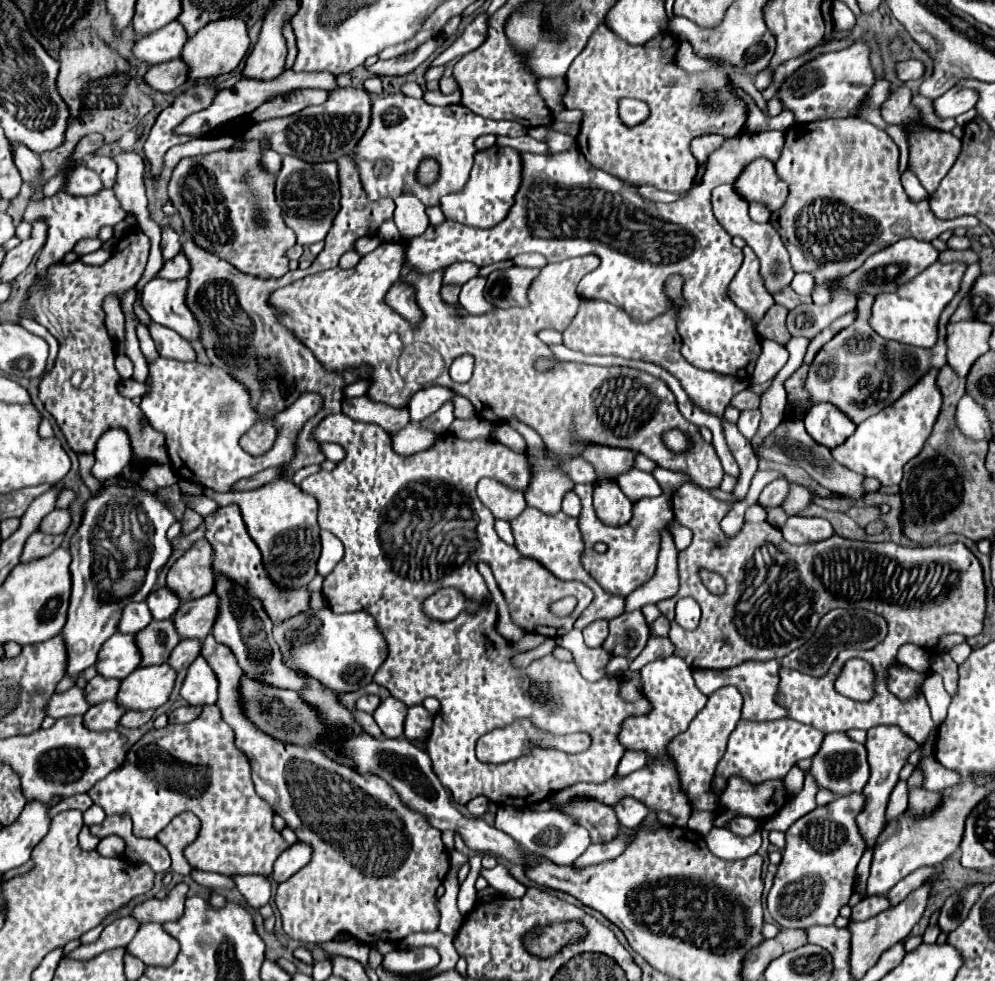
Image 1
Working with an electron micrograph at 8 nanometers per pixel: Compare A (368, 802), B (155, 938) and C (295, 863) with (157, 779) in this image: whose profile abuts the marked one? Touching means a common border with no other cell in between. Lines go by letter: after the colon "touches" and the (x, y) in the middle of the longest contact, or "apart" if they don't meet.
A: touches (246, 757)
B: apart
C: touches (275, 861)

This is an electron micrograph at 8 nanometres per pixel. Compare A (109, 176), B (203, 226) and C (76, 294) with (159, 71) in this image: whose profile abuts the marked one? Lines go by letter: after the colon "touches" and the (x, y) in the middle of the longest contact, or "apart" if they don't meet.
A: apart
B: apart
C: apart

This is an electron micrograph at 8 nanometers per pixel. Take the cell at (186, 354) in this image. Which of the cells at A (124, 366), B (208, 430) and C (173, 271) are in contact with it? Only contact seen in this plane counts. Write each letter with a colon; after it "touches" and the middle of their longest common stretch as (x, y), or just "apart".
A: apart
B: touches (176, 360)
C: apart

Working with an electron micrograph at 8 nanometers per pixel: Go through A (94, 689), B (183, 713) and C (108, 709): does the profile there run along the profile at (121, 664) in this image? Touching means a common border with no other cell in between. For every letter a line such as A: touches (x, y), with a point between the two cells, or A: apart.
A: touches (109, 677)
B: apart
C: apart

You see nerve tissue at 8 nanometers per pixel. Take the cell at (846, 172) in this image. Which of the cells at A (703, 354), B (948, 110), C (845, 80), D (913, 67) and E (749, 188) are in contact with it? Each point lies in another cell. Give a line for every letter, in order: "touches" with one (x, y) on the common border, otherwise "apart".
A: touches (782, 148)
B: apart
C: touches (822, 118)
D: apart
E: touches (784, 183)

